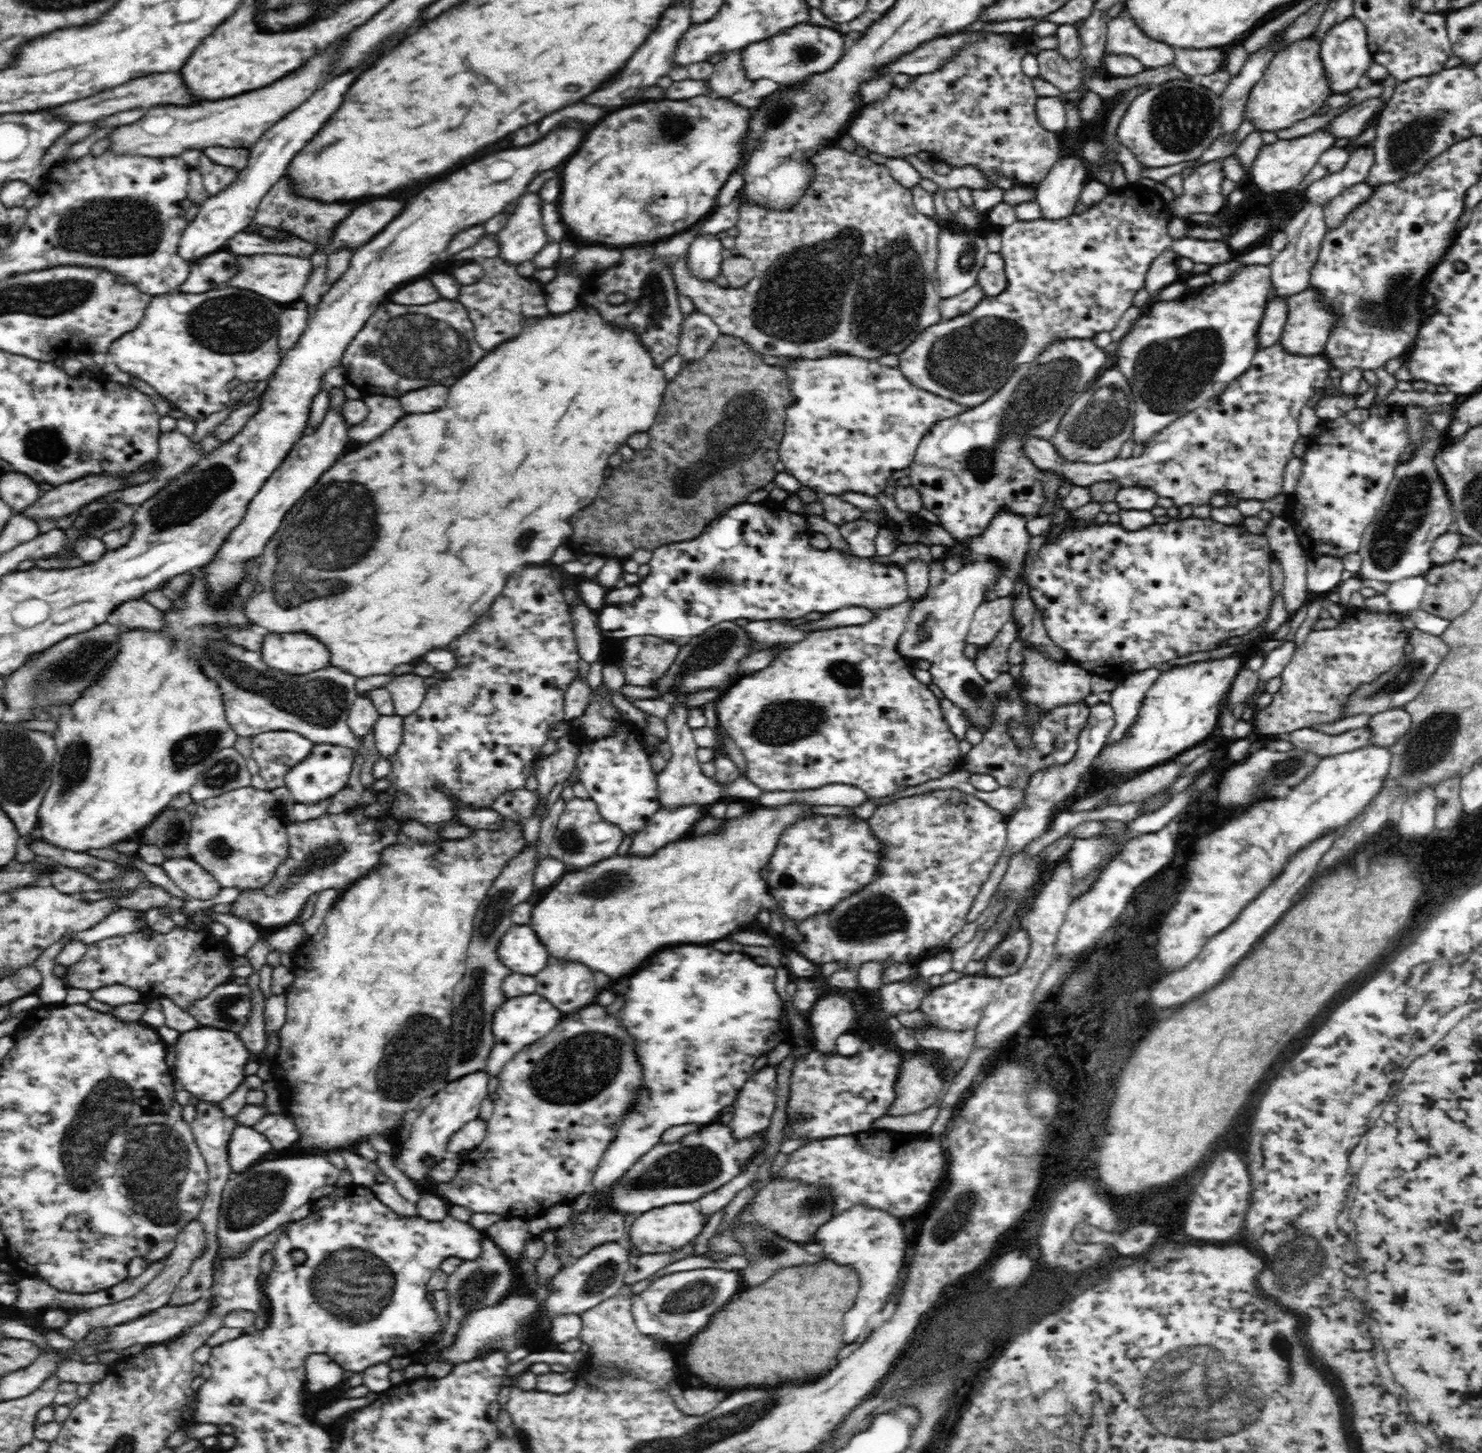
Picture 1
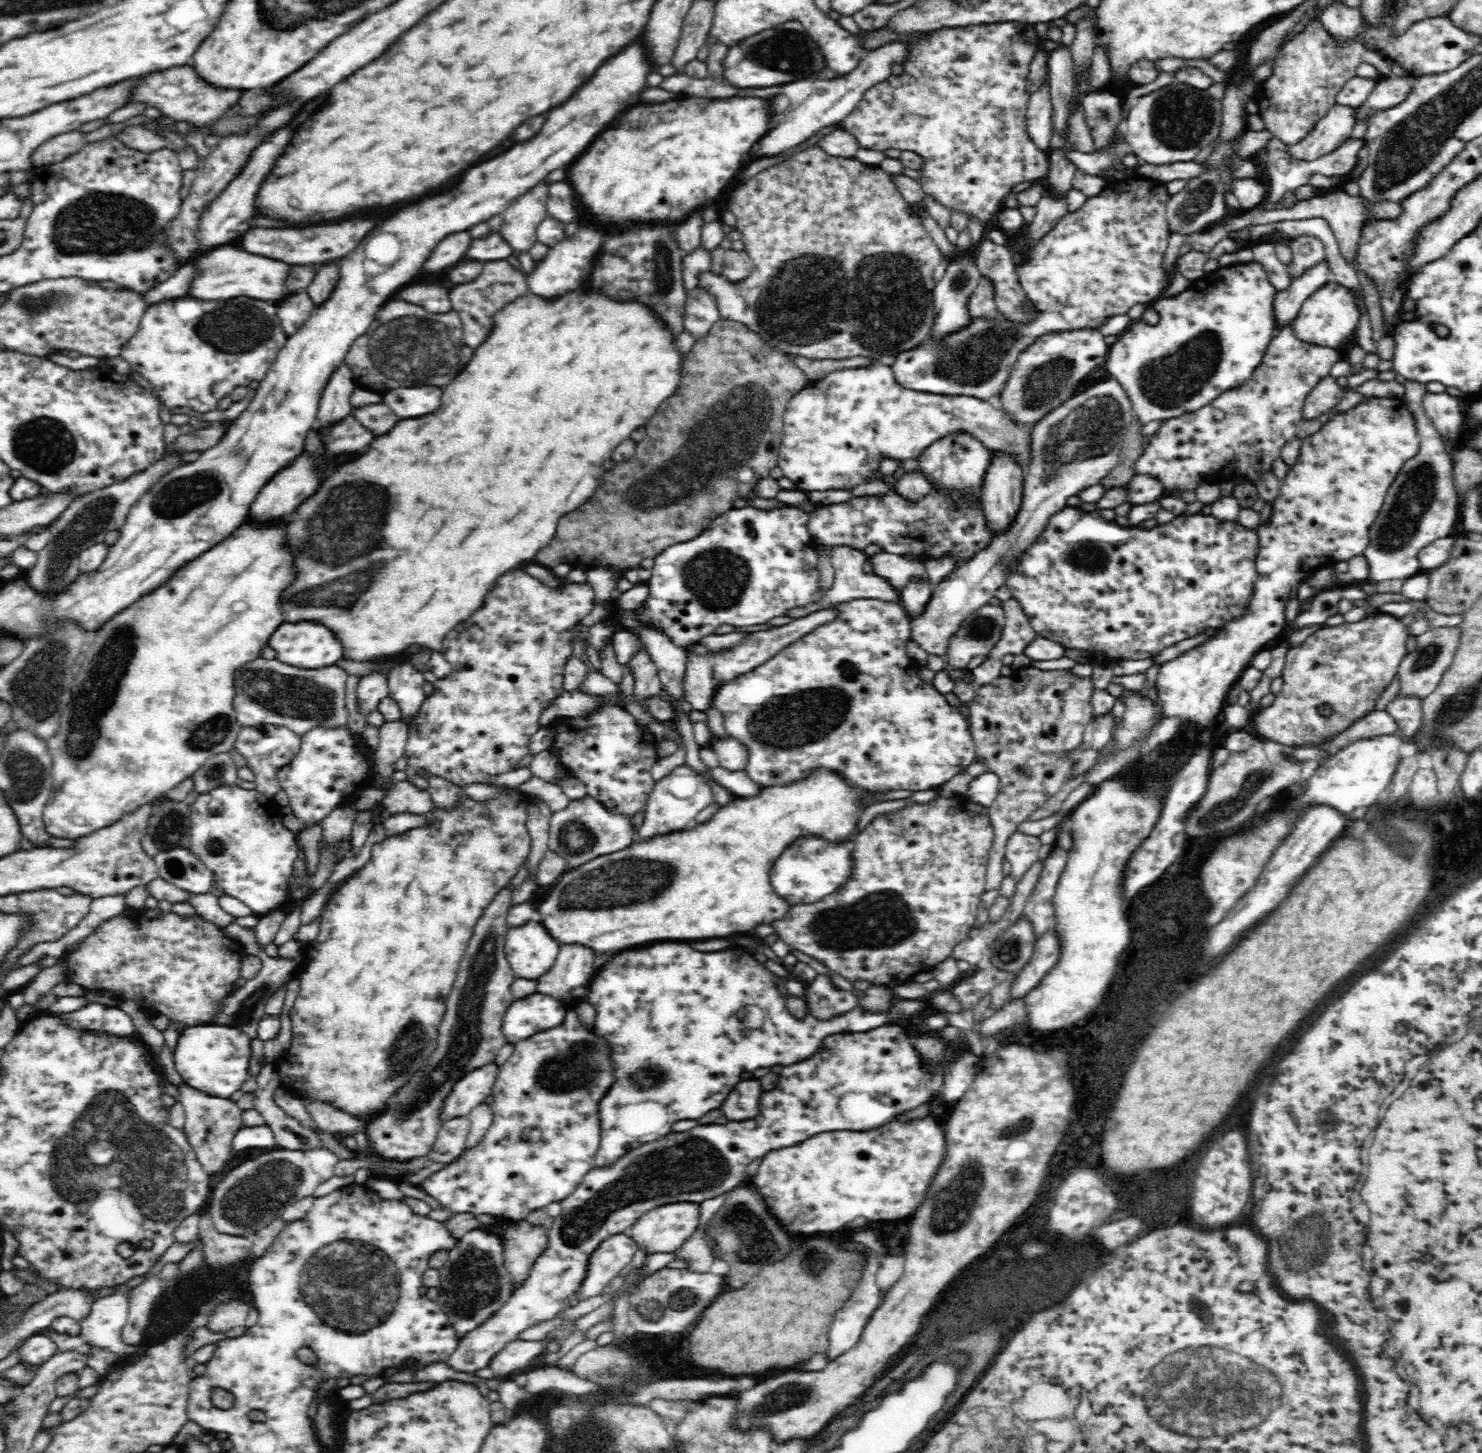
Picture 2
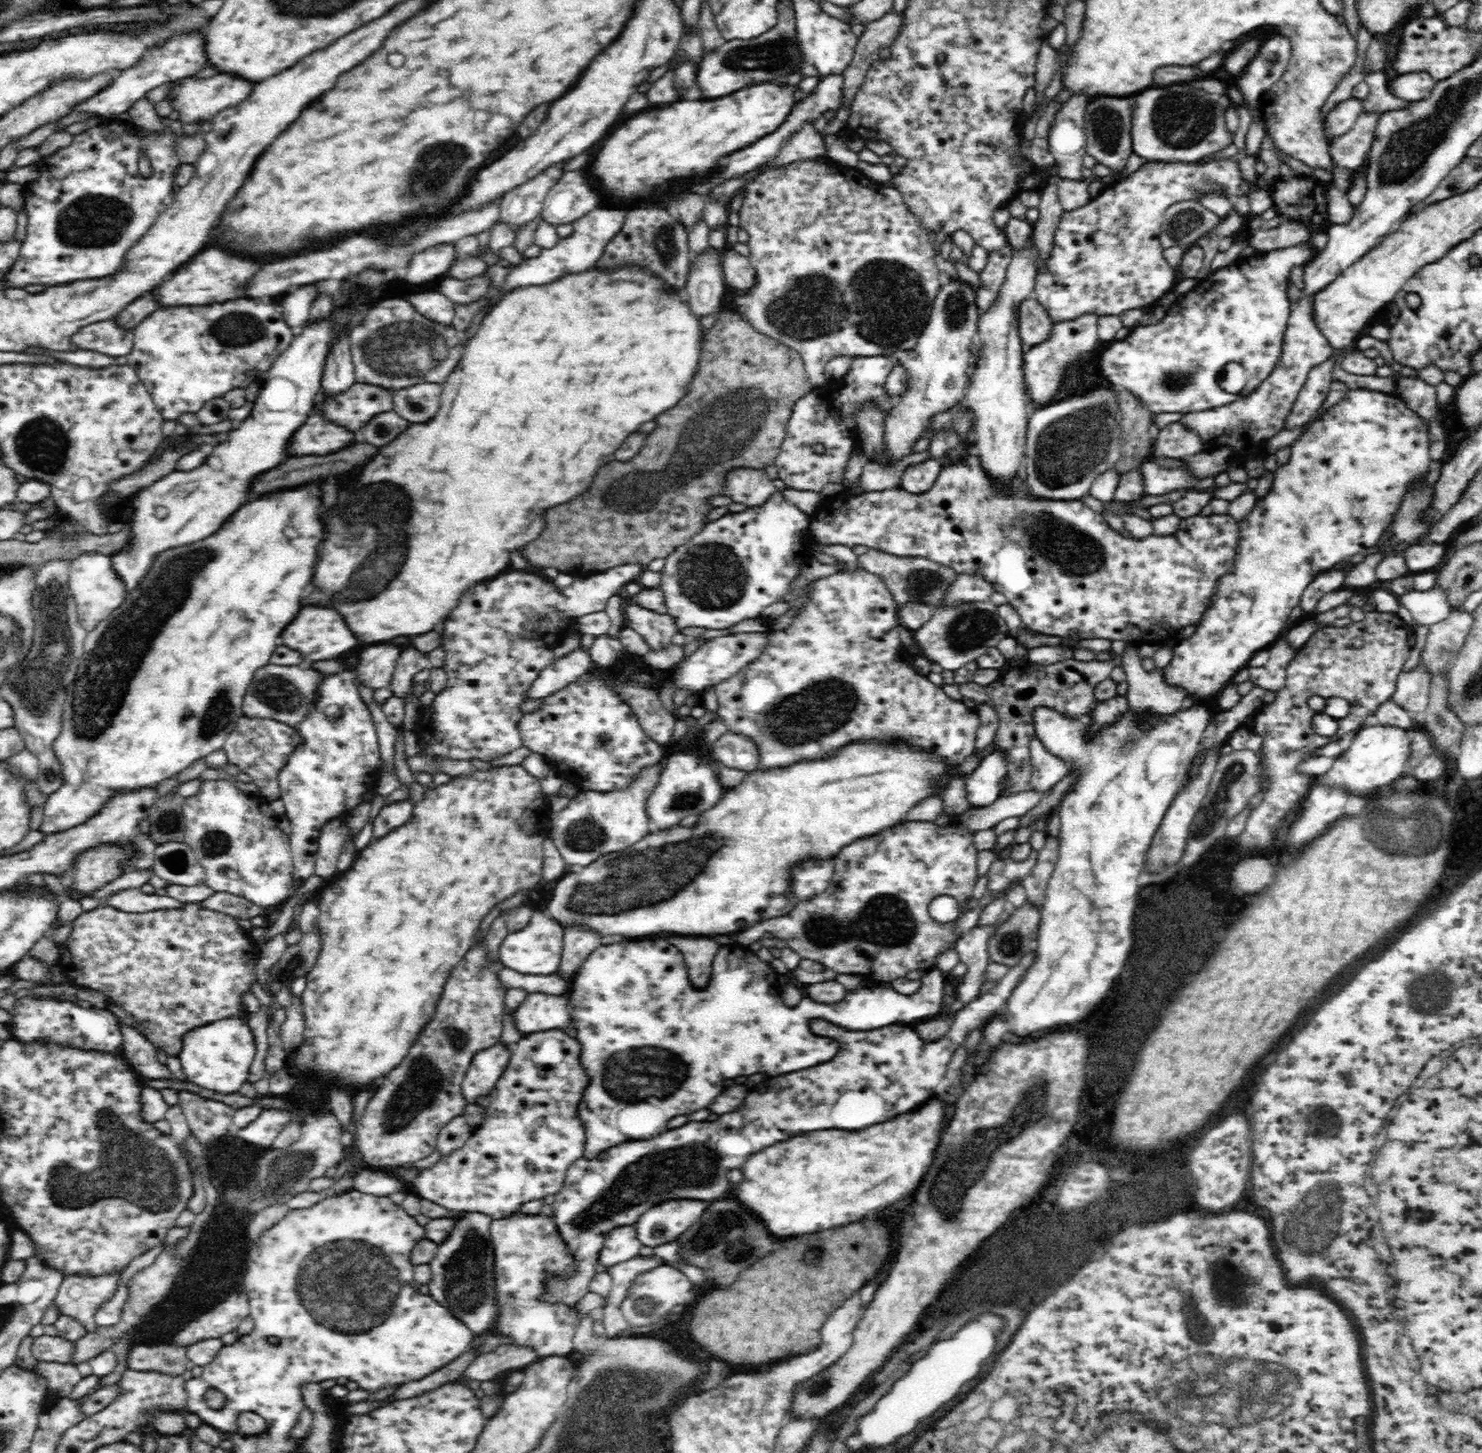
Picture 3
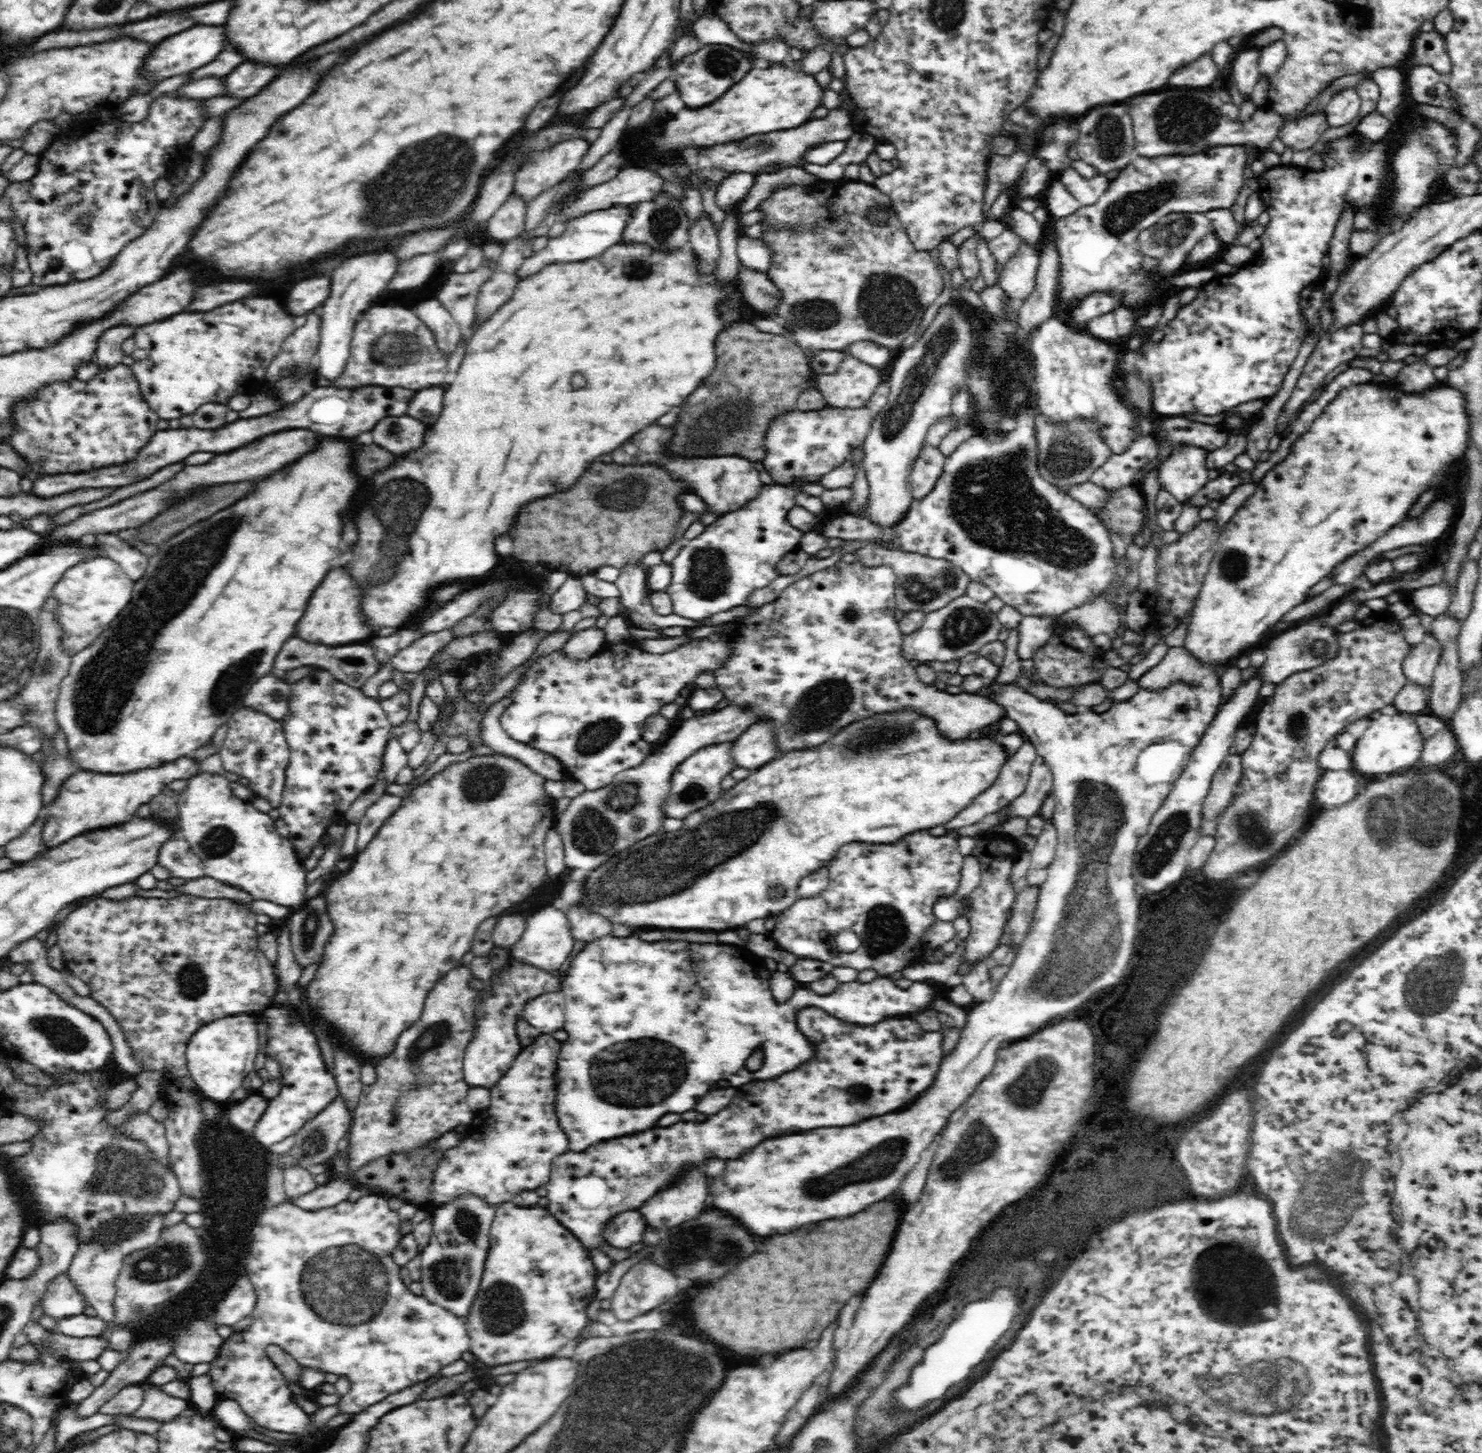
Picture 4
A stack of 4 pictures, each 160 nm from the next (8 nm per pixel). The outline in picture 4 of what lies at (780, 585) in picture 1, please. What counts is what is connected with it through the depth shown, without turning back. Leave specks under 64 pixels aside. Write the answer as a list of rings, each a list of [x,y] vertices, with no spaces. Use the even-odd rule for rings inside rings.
[[[762,484],[757,498],[752,498],[746,505],[740,506],[740,520],[718,520],[713,522],[716,530],[722,530],[720,536],[712,534],[712,524],[705,527],[703,532],[692,540],[686,541],[687,546],[679,550],[677,556],[671,561],[672,580],[667,588],[674,604],[674,612],[690,618],[690,620],[706,620],[718,612],[732,610],[736,606],[746,604],[746,598],[752,590],[768,586],[778,573],[776,562],[782,558],[782,554],[792,552],[798,548],[804,532],[792,526],[786,520],[786,512],[796,504],[797,488],[786,485]]]

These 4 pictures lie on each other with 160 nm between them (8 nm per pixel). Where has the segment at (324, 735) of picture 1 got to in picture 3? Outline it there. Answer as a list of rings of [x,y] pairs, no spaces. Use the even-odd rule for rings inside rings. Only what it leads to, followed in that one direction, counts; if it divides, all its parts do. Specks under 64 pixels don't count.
[[[268,663],[254,674],[252,686],[243,696],[242,710],[248,718],[272,718],[290,726],[296,726],[310,712],[310,704],[316,700],[316,688],[324,674],[300,666],[280,666]]]

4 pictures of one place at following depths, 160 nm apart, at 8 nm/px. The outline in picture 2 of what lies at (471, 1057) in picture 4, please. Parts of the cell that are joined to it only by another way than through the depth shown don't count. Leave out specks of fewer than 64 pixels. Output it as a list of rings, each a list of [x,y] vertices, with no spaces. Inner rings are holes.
[[[493,1061],[459,1079],[451,1093],[443,1100],[441,1120],[466,1117],[470,1110],[484,1103],[492,1094],[498,1073],[499,1066]]]

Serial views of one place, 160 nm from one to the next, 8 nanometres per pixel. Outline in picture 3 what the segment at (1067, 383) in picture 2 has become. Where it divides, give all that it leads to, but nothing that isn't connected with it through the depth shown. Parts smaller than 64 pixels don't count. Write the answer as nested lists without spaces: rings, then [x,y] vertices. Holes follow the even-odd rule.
[[[1084,314],[1081,317],[1073,319],[1072,321],[1058,322],[1051,330],[1050,338],[1047,338],[1046,342],[1040,345],[1034,345],[1033,347],[1026,349],[1023,354],[1023,370],[1026,373],[1024,376],[1025,390],[1028,390],[1028,396],[1038,402],[1038,404],[1046,404],[1062,386],[1062,378],[1064,374],[1068,372],[1068,368],[1080,360],[1088,360],[1094,356],[1094,352],[1098,350],[1100,346],[1100,338],[1098,337],[1098,326],[1100,316],[1096,314]]]

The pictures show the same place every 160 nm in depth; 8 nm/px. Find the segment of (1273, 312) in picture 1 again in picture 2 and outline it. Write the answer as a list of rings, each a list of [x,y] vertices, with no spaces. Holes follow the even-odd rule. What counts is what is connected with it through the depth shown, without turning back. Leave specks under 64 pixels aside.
[[[1324,258],[1312,268],[1306,268],[1298,278],[1292,279],[1286,290],[1277,291],[1274,298],[1274,313],[1278,327],[1286,327],[1292,323],[1310,295],[1330,280],[1332,280],[1332,272]]]

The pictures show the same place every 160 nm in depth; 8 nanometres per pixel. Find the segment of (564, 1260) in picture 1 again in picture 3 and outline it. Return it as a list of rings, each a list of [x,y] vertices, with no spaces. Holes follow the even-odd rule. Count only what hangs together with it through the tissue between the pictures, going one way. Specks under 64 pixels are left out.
[[[666,940],[598,946],[598,950],[594,950],[594,958],[582,966],[582,974],[574,978],[574,990],[570,990],[570,1018],[580,1043],[580,1065],[590,1077],[576,1106],[576,1117],[586,1137],[582,1156],[592,1160],[606,1148],[624,1140],[648,1140],[664,1132],[670,1118],[706,1108],[724,1090],[724,1082],[730,1078],[758,1072],[778,1076],[817,1066],[818,1062],[828,1062],[836,1056],[838,1042],[812,1034],[808,1028],[810,1018],[824,1018],[848,1030],[874,1030],[888,1024],[918,1022],[920,1018],[943,1014],[942,998],[948,997],[944,990],[951,992],[950,988],[944,988],[944,972],[938,968],[928,970],[926,974],[921,974],[919,980],[922,984],[912,996],[904,996],[892,986],[876,984],[874,988],[848,990],[836,1004],[820,1004],[812,998],[802,998],[798,1006],[788,1008],[782,1004],[774,968],[744,946],[728,944],[718,950],[712,964],[712,978],[706,988],[694,988],[690,980],[684,978],[682,954]],[[654,1050],[662,1050],[664,1054],[652,1056]],[[650,1098],[656,1098],[654,1104],[648,1104]]]

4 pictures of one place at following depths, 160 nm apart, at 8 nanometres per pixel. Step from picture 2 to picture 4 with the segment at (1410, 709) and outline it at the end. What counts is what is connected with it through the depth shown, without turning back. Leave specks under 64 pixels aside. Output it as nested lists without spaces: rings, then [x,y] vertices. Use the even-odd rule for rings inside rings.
[[[1428,630],[1420,644],[1411,647],[1409,656],[1403,663],[1403,671],[1409,682],[1417,682],[1420,686],[1431,686],[1434,670],[1440,660],[1442,645],[1436,636]]]

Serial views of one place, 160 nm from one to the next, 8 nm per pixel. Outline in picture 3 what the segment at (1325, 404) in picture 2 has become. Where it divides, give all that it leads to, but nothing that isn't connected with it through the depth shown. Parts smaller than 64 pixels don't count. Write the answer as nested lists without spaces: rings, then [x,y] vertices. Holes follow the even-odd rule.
[[[1356,340],[1345,349],[1334,349],[1333,354],[1326,358],[1326,362],[1314,367],[1310,374],[1306,376],[1305,385],[1302,386],[1300,392],[1292,408],[1290,414],[1286,416],[1284,429],[1292,430],[1307,424],[1312,414],[1322,406],[1322,402],[1330,390],[1332,381],[1332,370],[1335,362],[1344,360],[1343,358],[1350,353],[1358,350]]]

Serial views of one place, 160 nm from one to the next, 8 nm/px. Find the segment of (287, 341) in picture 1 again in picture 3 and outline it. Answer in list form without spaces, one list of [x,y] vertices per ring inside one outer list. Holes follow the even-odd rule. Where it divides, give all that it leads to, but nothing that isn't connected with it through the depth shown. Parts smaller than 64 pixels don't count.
[[[315,284],[302,286],[294,290],[290,296],[282,296],[283,320],[292,329],[299,330],[304,328],[309,320],[309,313],[313,303],[318,299],[318,289]]]

